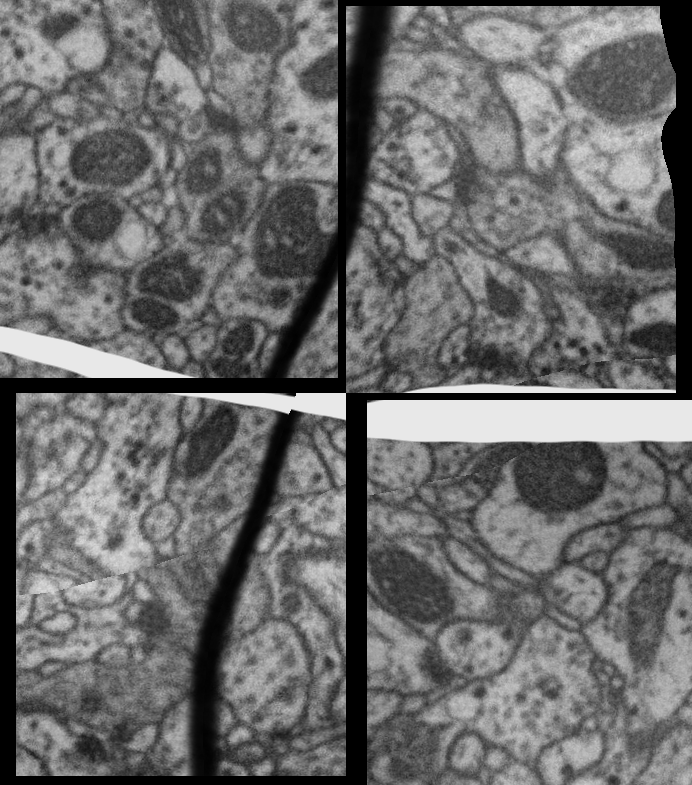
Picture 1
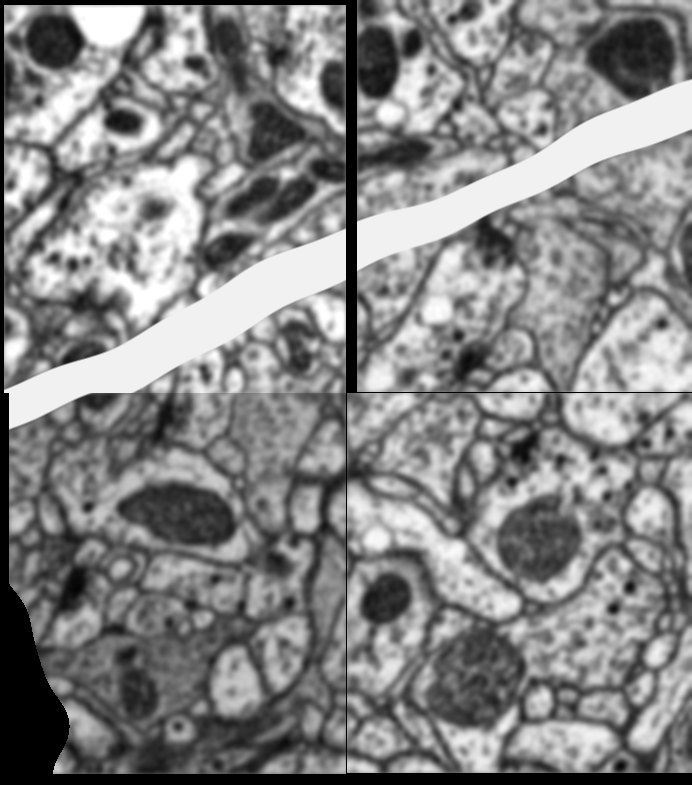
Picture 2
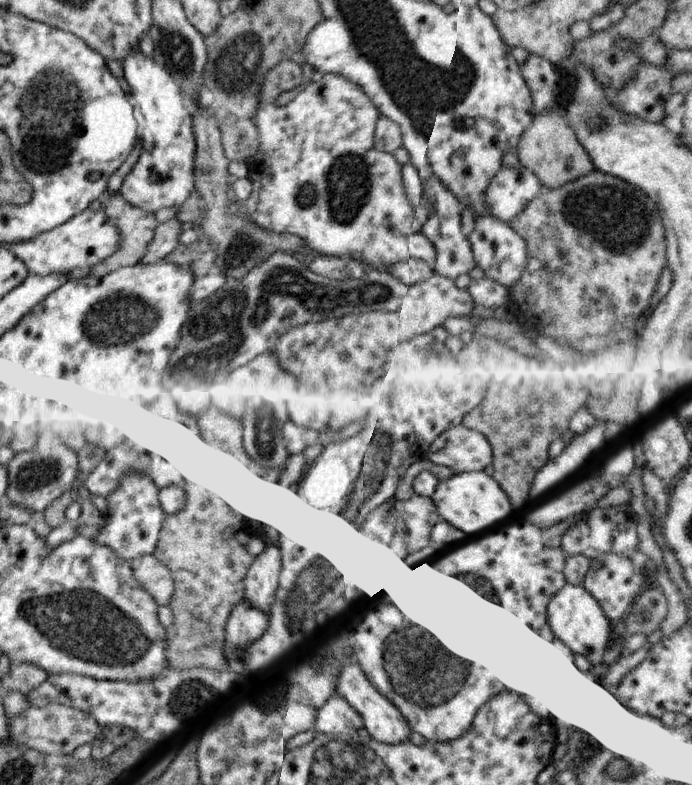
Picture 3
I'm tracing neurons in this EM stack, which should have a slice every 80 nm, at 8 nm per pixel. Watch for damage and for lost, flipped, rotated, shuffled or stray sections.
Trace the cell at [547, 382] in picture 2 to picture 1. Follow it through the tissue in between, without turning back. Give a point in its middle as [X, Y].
[395, 460]

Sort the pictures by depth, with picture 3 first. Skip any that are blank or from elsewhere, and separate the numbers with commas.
3, 2, 1

